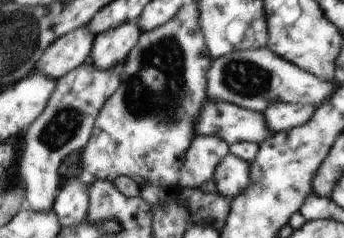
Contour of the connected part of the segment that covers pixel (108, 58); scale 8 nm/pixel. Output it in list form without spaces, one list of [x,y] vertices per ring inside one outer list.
[[[137,22],[123,23],[112,30],[94,36],[90,56],[87,61],[98,70],[110,70],[126,60],[127,54],[139,40]]]

